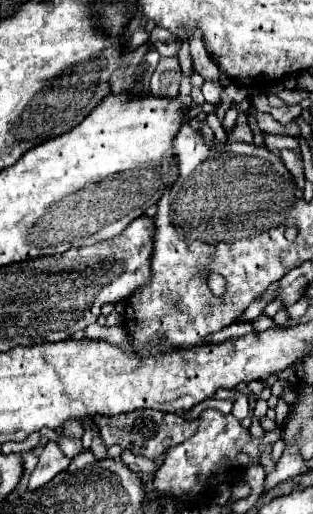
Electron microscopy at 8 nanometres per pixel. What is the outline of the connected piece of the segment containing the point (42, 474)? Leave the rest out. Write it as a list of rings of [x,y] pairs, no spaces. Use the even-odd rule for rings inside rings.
[[[48,442],[40,454],[40,462],[34,468],[34,472],[30,474],[30,482],[28,482],[28,490],[36,490],[40,486],[44,486],[46,482],[50,482],[60,470],[64,470],[70,464],[70,458],[64,456],[64,452],[60,450],[60,446],[56,442]]]

